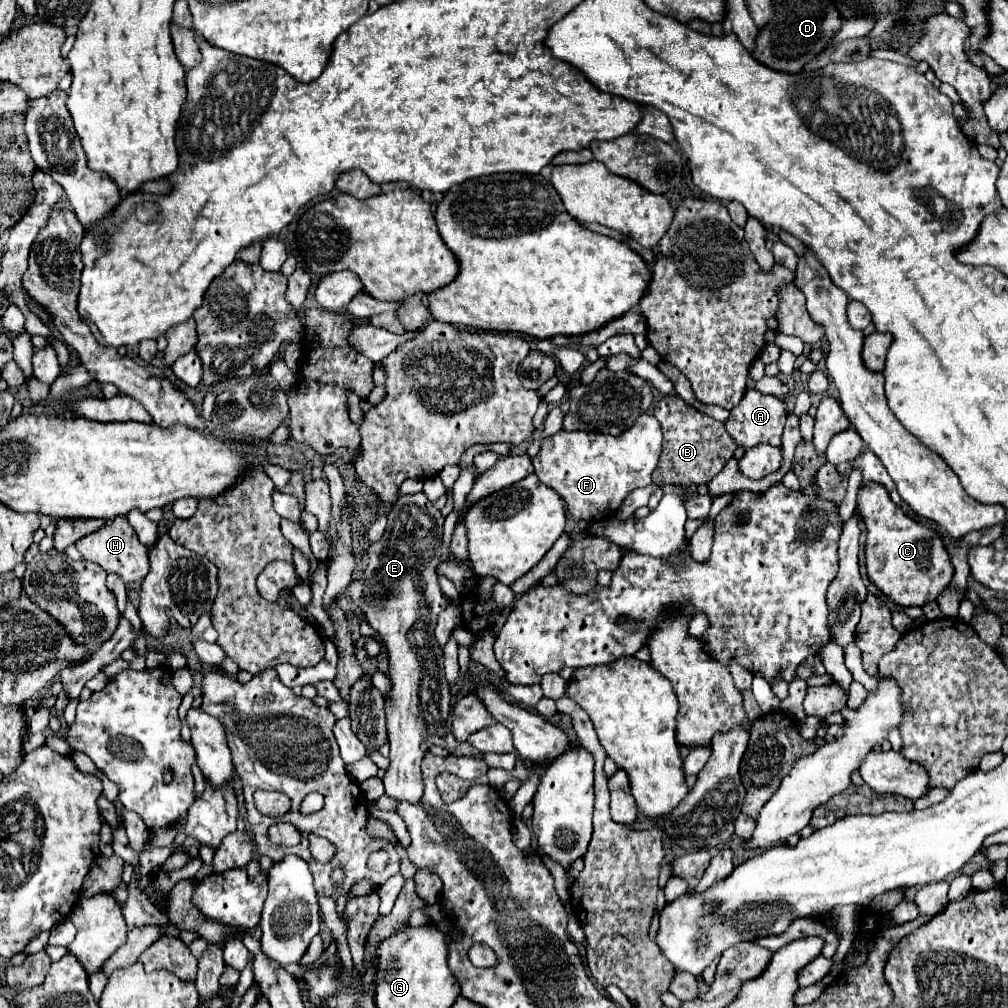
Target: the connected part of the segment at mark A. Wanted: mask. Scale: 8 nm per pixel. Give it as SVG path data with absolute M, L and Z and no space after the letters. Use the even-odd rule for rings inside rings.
M747 390L743 400L731 410L725 430L739 446L745 448L759 442L779 446L785 418L785 404L779 398L761 394L757 390Z

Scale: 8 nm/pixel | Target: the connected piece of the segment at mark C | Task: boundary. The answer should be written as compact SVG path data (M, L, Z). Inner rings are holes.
M863 486L857 498L857 512L867 528L865 564L869 580L899 606L925 606L935 602L953 578L953 564L941 536L907 516L881 486Z

